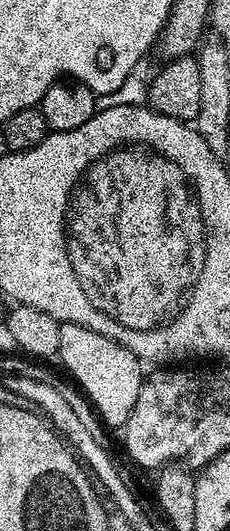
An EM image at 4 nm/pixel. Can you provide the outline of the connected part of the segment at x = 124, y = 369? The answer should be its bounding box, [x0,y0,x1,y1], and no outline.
[58,323,142,426]

